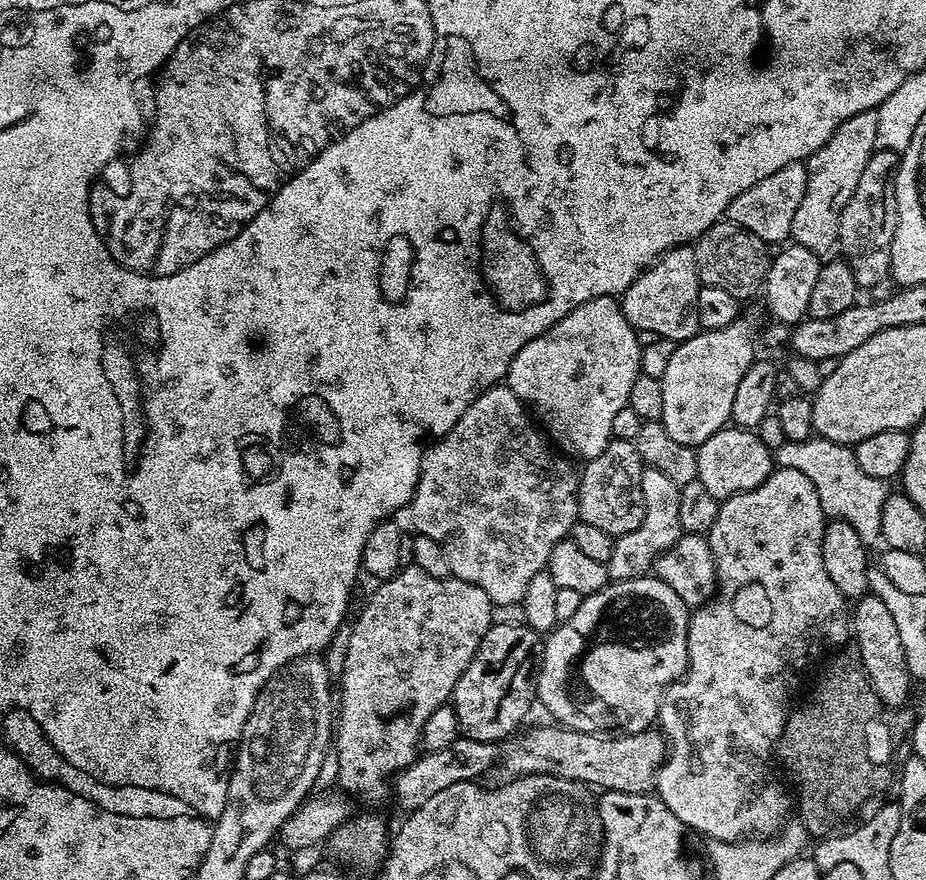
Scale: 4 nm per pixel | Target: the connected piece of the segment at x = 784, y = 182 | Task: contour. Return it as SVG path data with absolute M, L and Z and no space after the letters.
M803 163L782 166L782 170L762 178L762 182L754 182L750 190L742 190L742 194L730 202L727 219L742 226L742 230L750 230L750 234L758 234L758 238L762 238L768 245L779 245L791 237L790 226L794 223L794 213L802 202L802 194L806 194L807 181L808 169Z

